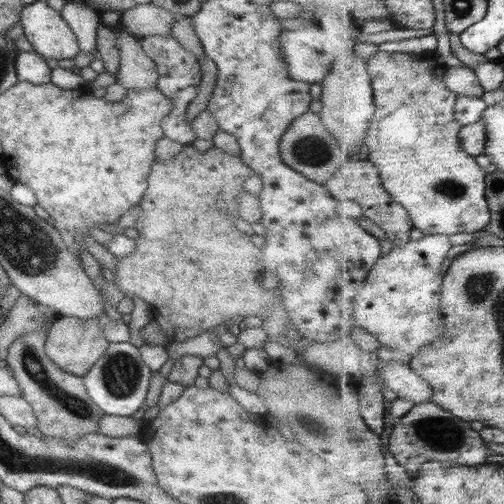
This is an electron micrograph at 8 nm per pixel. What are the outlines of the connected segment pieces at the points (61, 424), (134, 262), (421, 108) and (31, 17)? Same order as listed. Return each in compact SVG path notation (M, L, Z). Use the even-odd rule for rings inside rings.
M33 330L27 334L17 336L15 340L9 345L5 361L9 366L14 379L20 388L20 396L31 405L33 414L37 418L37 430L45 437L55 437L55 439L65 439L65 441L75 441L87 433L97 432L97 421L103 415L103 411L89 398L83 384L82 377L71 375L61 368L57 368L44 350L44 342L47 332L43 330Z
M187 144L167 160L167 164L163 164L163 160L153 162L134 227L137 233L141 232L134 239L136 248L129 256L116 257L115 269L111 272L114 284L123 296L138 296L151 306L151 318L159 324L161 334L167 340L162 346L183 342L237 316L259 317L263 321L261 329L272 337L283 336L287 327L294 329L283 309L281 296L273 298L273 290L261 286L264 269L260 249L234 227L234 222L239 220L236 197L251 172L240 156L231 156L215 147L201 153Z
M369 51L368 71L372 78L376 113L366 138L366 155L381 172L384 188L408 212L412 225L424 235L477 233L491 222L486 198L487 171L479 166L461 142L463 127L455 118L459 95L445 84L445 71L430 54Z
M35 1L21 9L18 18L27 42L43 58L73 58L79 47L63 17L46 2Z

